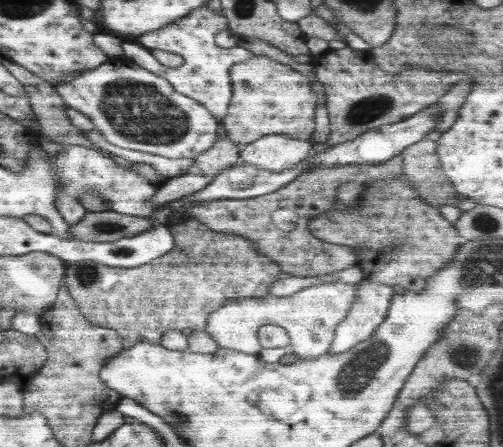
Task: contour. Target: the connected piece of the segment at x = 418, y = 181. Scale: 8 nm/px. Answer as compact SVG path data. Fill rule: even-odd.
M422 139L407 146L400 158L406 180L417 190L418 196L428 205L440 210L440 207L447 204L456 204L461 196L442 171L436 146L436 141Z

